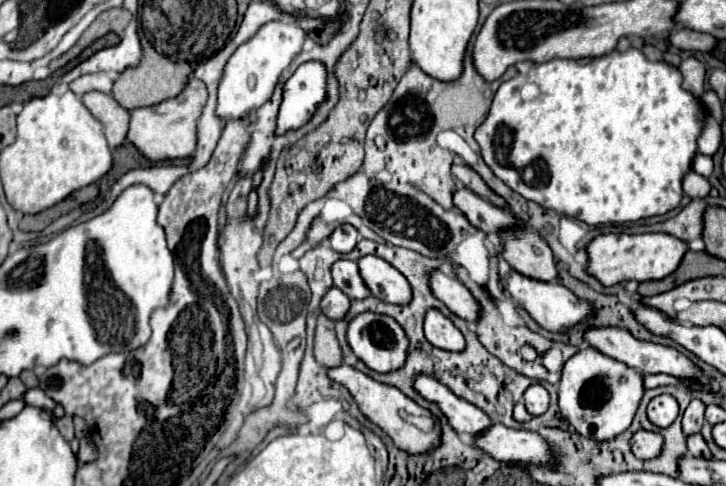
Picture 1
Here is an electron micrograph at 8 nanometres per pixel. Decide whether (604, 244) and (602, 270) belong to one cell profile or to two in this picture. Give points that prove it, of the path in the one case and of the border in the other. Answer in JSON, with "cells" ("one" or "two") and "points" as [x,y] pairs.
{"cells":"one","points":[[597,256]]}

